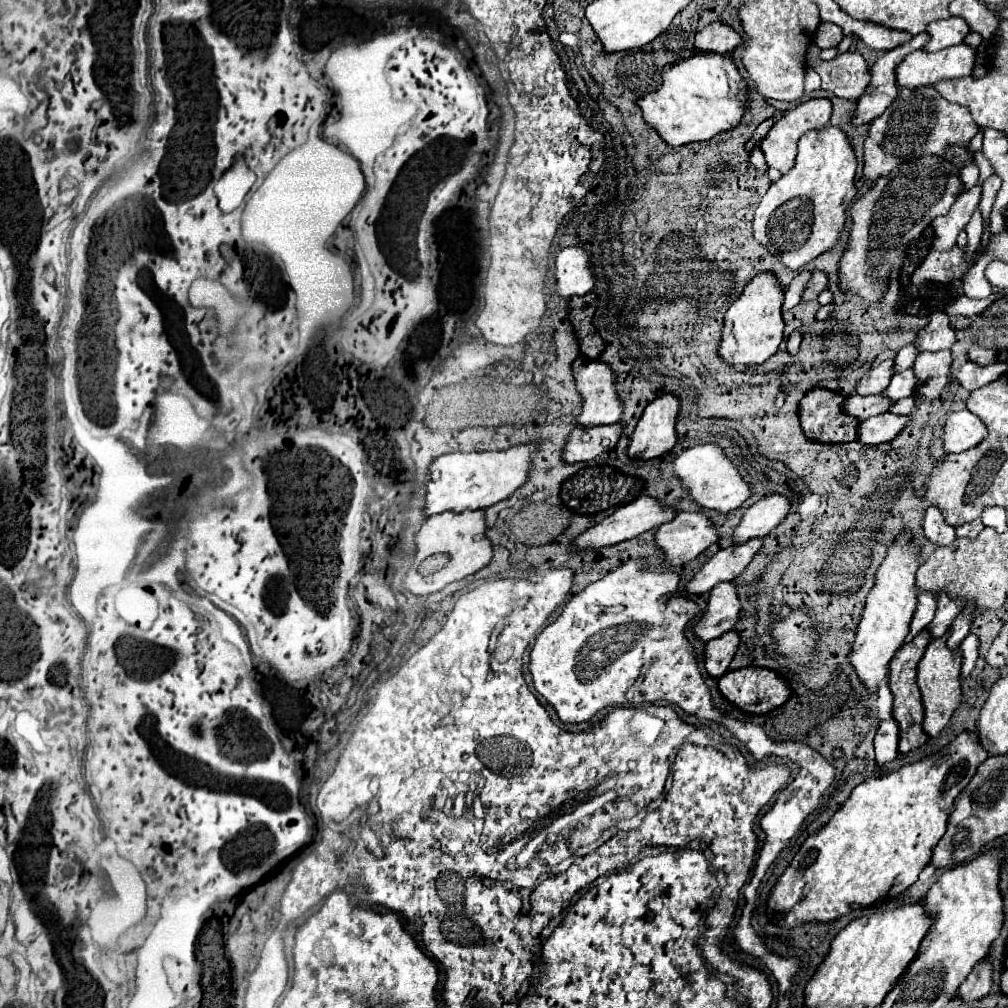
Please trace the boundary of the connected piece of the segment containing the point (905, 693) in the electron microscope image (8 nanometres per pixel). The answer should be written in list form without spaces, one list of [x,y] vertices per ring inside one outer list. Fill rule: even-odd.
[[[924,629],[920,635],[916,635],[910,643],[902,645],[898,649],[898,655],[894,655],[894,659],[890,661],[890,673],[888,673],[888,685],[890,691],[894,695],[894,707],[892,707],[892,717],[898,723],[900,729],[900,741],[898,741],[898,753],[910,753],[918,747],[922,747],[928,741],[928,735],[922,729],[922,719],[924,719],[924,707],[922,707],[922,699],[920,699],[920,689],[916,685],[916,665],[924,655],[924,649],[930,643],[930,635]]]

